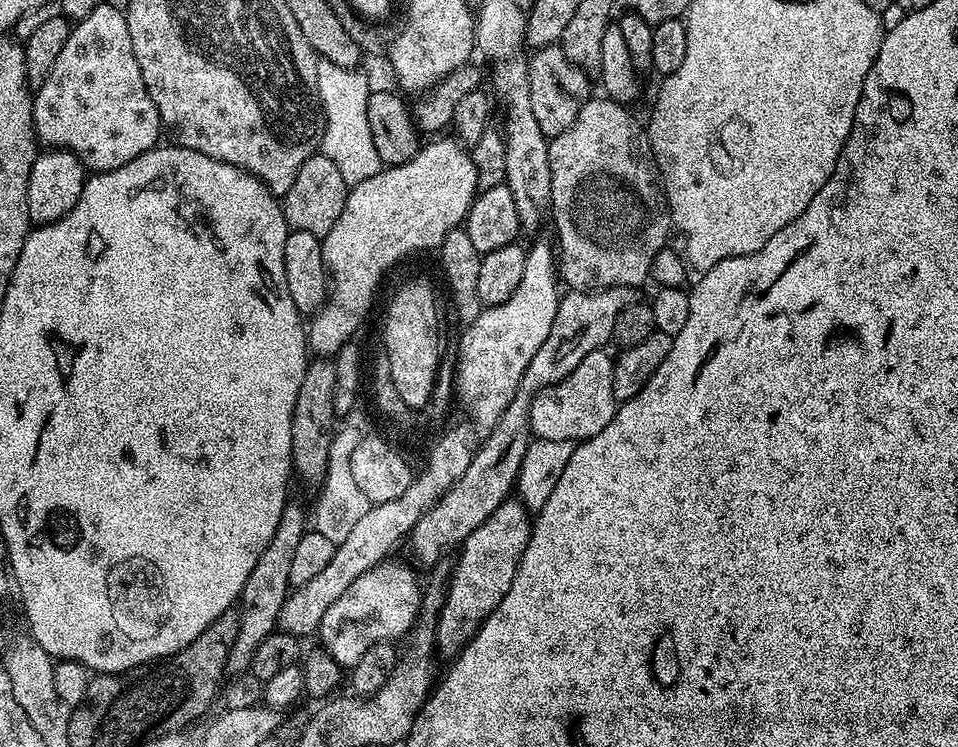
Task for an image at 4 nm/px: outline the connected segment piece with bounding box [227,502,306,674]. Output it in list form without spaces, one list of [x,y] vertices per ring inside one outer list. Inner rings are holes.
[[[295,502],[285,504],[282,518],[278,518],[278,530],[274,530],[274,538],[266,550],[262,550],[262,558],[258,558],[254,570],[250,570],[250,578],[246,578],[246,586],[238,601],[240,625],[238,638],[234,638],[234,646],[230,646],[230,658],[227,671],[232,674],[244,674],[251,669],[254,650],[262,644],[271,632],[277,631],[280,623],[280,611],[290,591],[290,565],[294,559],[294,550],[298,541],[306,531],[304,512]]]

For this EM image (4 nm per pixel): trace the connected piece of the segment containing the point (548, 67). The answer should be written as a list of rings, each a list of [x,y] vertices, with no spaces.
[[[559,43],[537,48],[531,53],[528,62],[530,102],[534,106],[534,118],[538,118],[538,126],[542,126],[544,136],[551,138],[562,134],[562,130],[570,130],[570,126],[574,126],[578,110],[582,110],[582,106],[594,92],[588,76],[589,73],[585,69],[579,68],[566,58],[564,49]]]

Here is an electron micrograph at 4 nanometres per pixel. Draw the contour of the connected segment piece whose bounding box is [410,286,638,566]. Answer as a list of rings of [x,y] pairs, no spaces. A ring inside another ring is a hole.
[[[626,286],[598,288],[586,292],[568,290],[561,295],[558,314],[554,314],[554,326],[550,326],[550,334],[546,334],[546,342],[542,342],[542,346],[538,346],[538,354],[534,354],[534,358],[530,358],[530,366],[526,366],[526,374],[522,374],[522,382],[518,382],[518,390],[514,394],[510,406],[506,406],[506,410],[502,410],[502,418],[498,418],[496,425],[485,435],[488,437],[485,440],[483,437],[482,443],[472,456],[470,466],[466,466],[466,474],[462,474],[462,478],[458,478],[458,482],[454,482],[454,486],[450,486],[450,490],[446,490],[446,494],[442,494],[438,503],[430,510],[426,510],[426,514],[422,514],[420,521],[412,528],[410,544],[412,540],[412,552],[416,555],[418,563],[428,564],[427,566],[438,564],[443,557],[440,555],[447,548],[455,549],[463,544],[470,533],[478,530],[478,526],[482,526],[482,522],[486,522],[486,518],[490,518],[490,514],[494,514],[494,510],[498,510],[501,502],[513,495],[516,479],[522,466],[522,458],[526,458],[528,445],[534,439],[530,426],[532,400],[543,388],[549,388],[565,380],[578,366],[578,362],[582,362],[582,358],[586,358],[586,354],[604,348],[611,341],[617,314],[626,306],[637,303],[638,296],[636,295],[638,295],[637,289]]]

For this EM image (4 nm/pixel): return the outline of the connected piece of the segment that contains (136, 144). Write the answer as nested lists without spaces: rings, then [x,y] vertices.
[[[101,2],[86,18],[75,21],[74,27],[62,46],[62,54],[50,70],[50,78],[35,89],[32,97],[32,121],[36,127],[36,139],[49,149],[62,148],[74,153],[93,173],[118,170],[126,162],[134,162],[138,154],[146,154],[161,143],[162,125],[152,96],[146,90],[142,70],[134,58],[134,46],[130,42],[127,15],[121,9]]]

